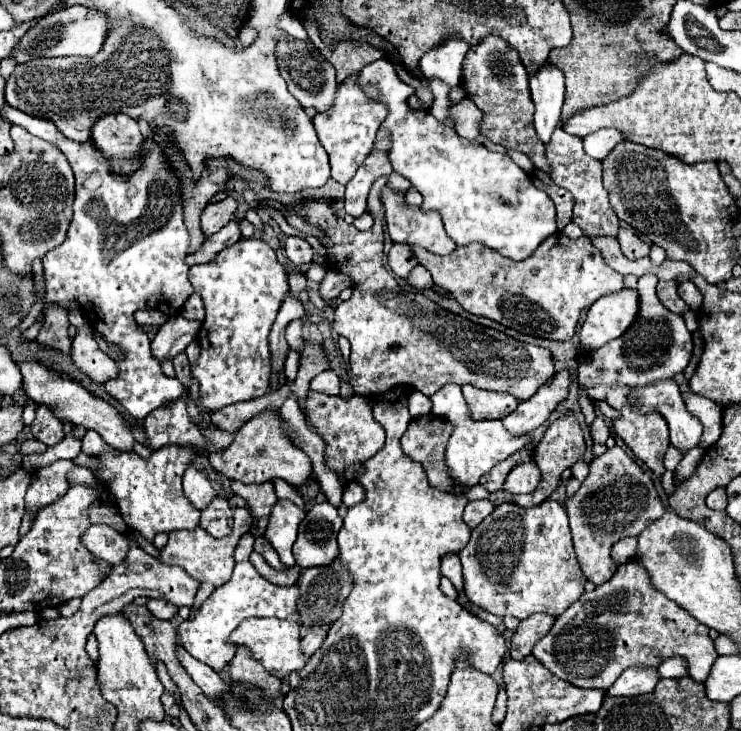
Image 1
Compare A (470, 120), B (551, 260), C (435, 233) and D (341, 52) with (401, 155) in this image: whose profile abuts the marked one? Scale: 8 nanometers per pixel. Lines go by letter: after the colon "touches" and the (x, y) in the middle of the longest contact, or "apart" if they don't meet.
A: touches (461, 135)
B: touches (506, 255)
C: touches (443, 222)
D: touches (370, 63)

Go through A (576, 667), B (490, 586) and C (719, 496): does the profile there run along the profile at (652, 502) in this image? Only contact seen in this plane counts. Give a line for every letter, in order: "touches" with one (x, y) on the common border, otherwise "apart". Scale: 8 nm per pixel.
A: touches (610, 577)
B: touches (573, 544)
C: apart

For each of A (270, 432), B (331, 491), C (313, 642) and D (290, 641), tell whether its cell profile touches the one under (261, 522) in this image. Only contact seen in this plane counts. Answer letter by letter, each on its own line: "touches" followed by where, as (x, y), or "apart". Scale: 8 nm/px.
A: touches (250, 484)
B: apart
C: apart
D: apart

